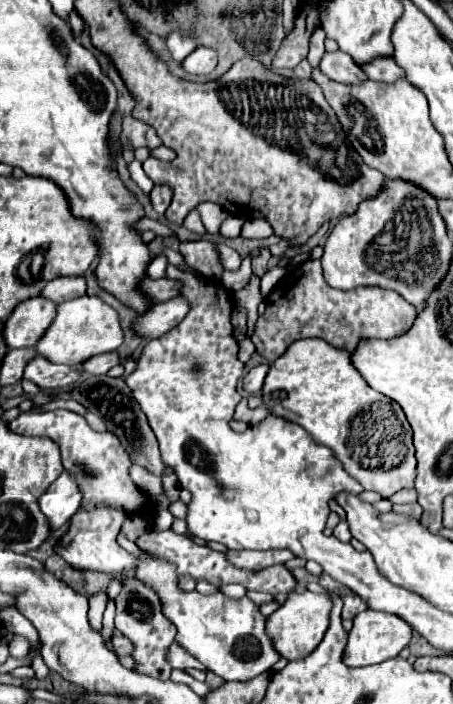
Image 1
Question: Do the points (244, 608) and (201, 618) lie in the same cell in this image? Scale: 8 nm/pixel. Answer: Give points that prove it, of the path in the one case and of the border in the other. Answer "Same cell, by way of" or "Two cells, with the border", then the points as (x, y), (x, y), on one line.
Same cell, by way of (243, 627), (205, 621)

